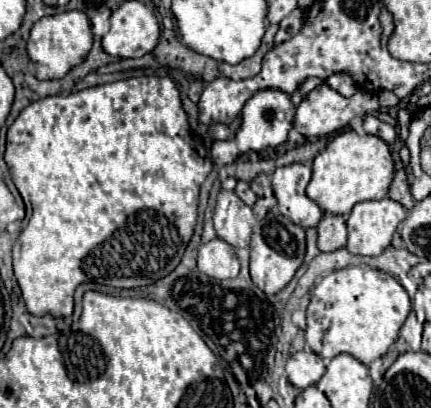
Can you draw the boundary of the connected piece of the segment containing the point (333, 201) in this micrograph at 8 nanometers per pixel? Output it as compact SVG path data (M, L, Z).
M355 131L339 133L313 161L313 177L307 185L307 197L323 211L333 215L349 215L355 203L367 199L383 199L393 181L393 159L385 141L373 135L357 135Z

